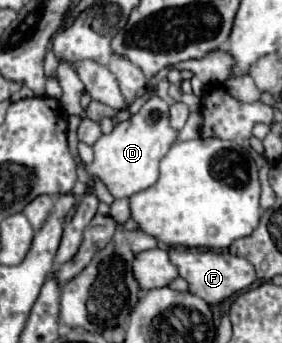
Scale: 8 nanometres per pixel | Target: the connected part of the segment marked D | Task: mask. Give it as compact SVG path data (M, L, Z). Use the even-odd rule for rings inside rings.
M151 96L137 114L117 122L113 132L103 134L97 140L93 146L95 160L87 170L97 174L115 198L129 198L131 194L155 184L159 176L161 156L165 156L171 144L175 144L177 134L179 132L175 132L175 128L169 124L169 104L159 96Z

